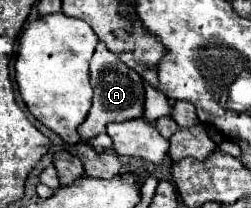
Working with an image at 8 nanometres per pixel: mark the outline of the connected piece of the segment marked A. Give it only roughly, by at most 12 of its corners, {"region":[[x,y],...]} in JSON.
{"region":[[98,42],[90,60],[94,102],[78,134],[142,116],[138,72]]}

